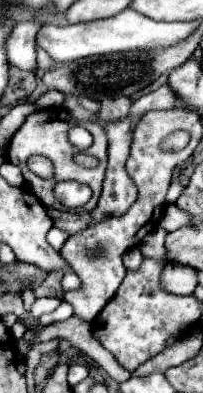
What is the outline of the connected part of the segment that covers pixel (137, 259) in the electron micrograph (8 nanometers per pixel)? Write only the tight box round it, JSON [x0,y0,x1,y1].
[123,248,143,270]

